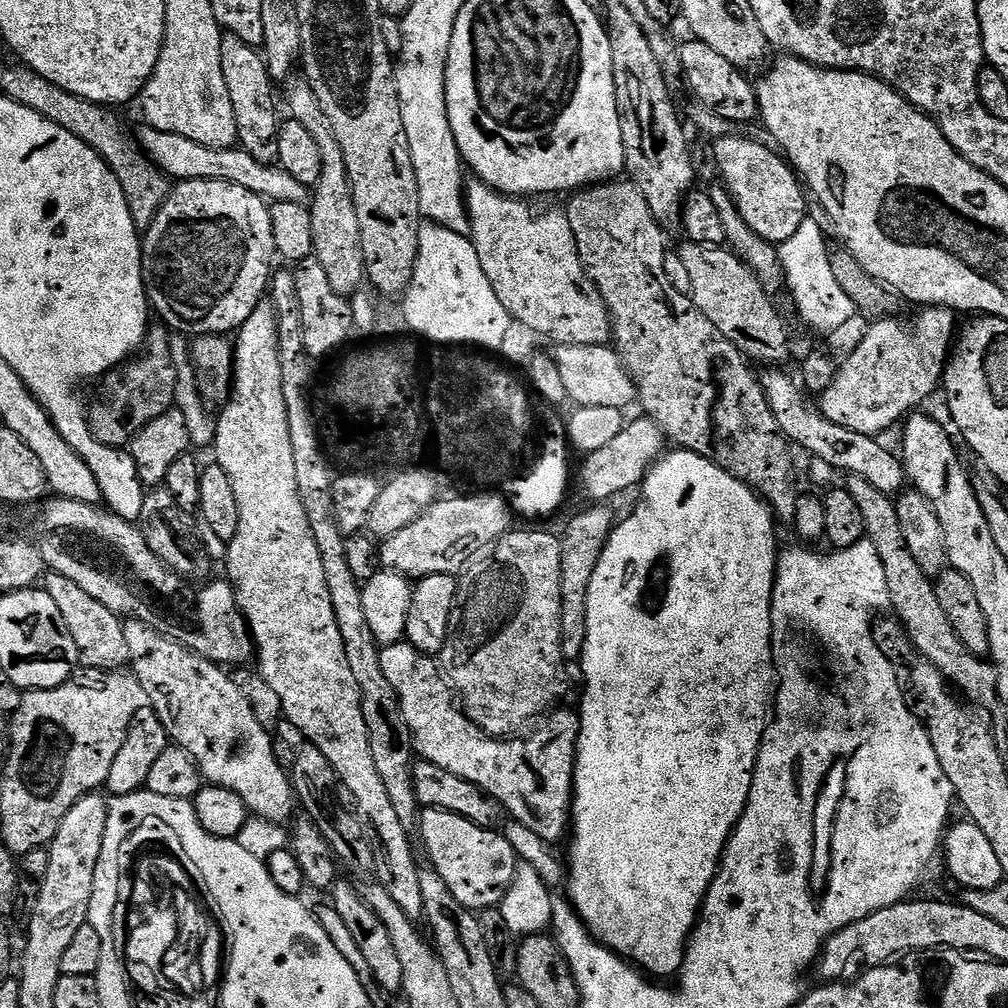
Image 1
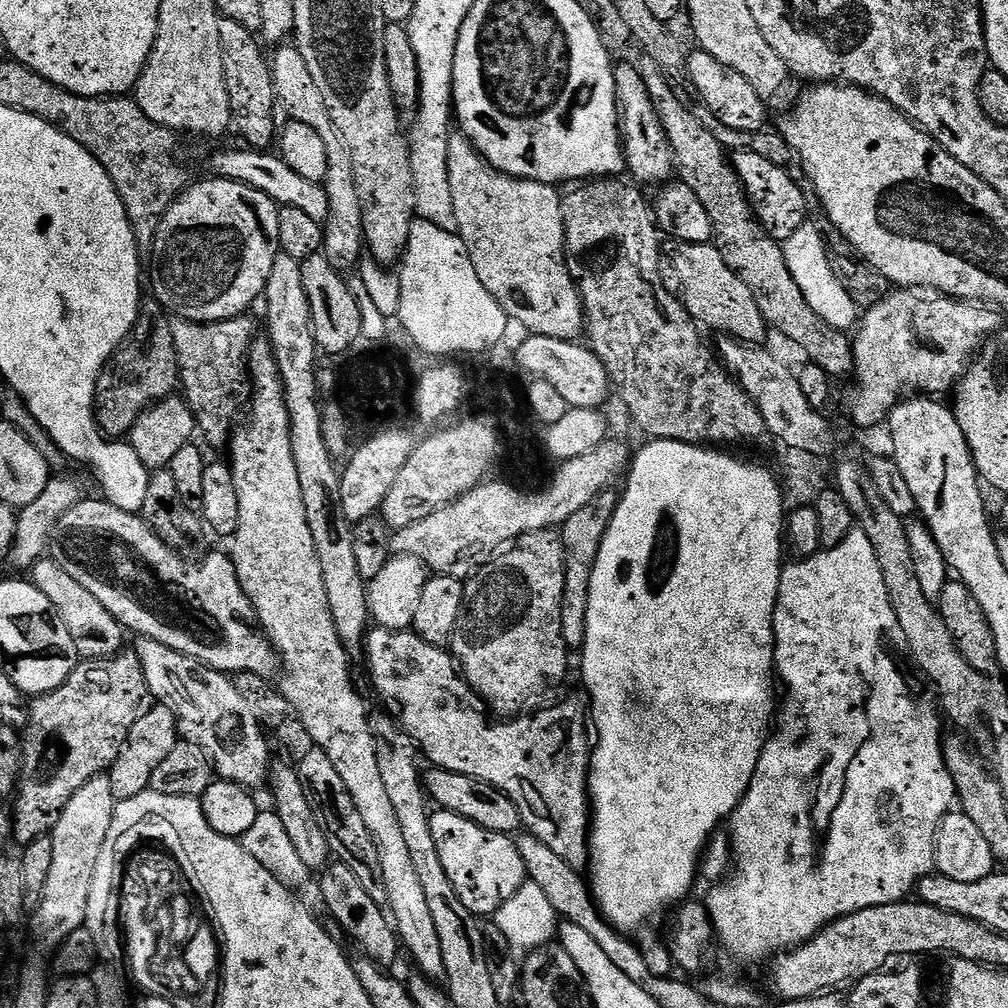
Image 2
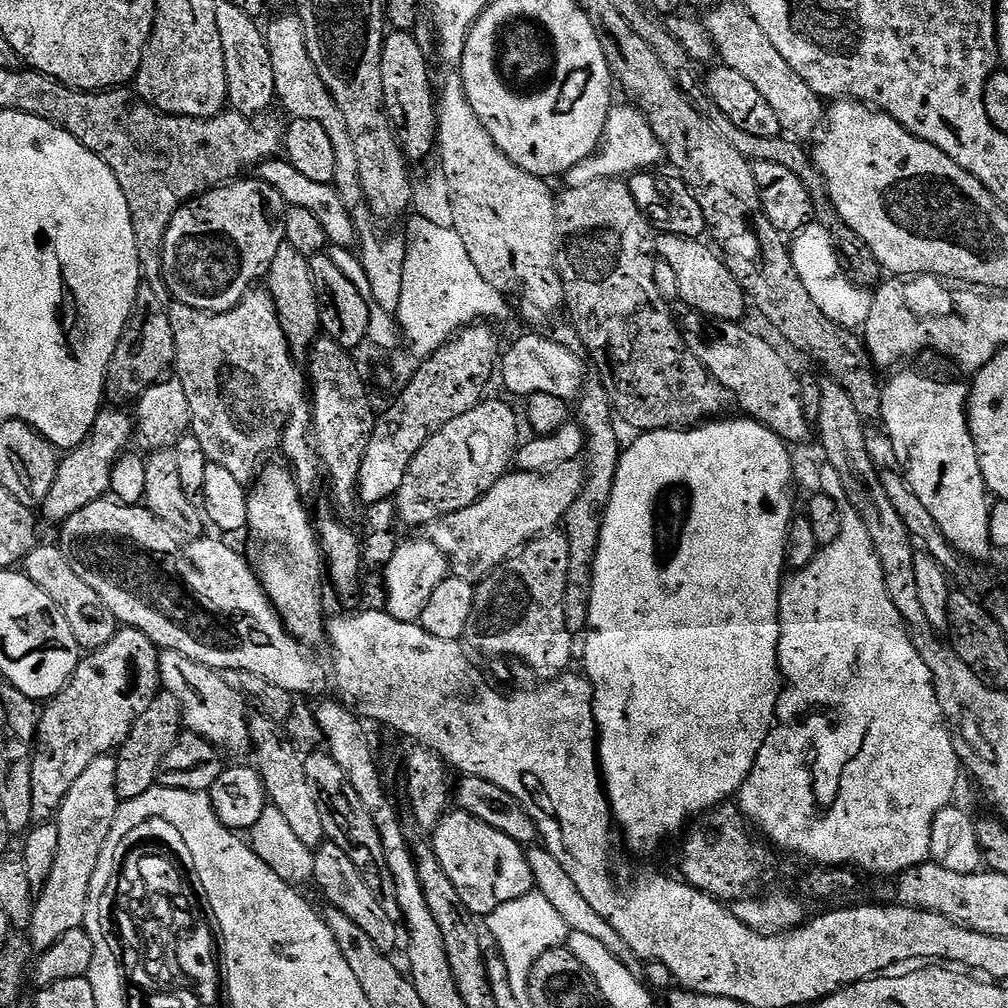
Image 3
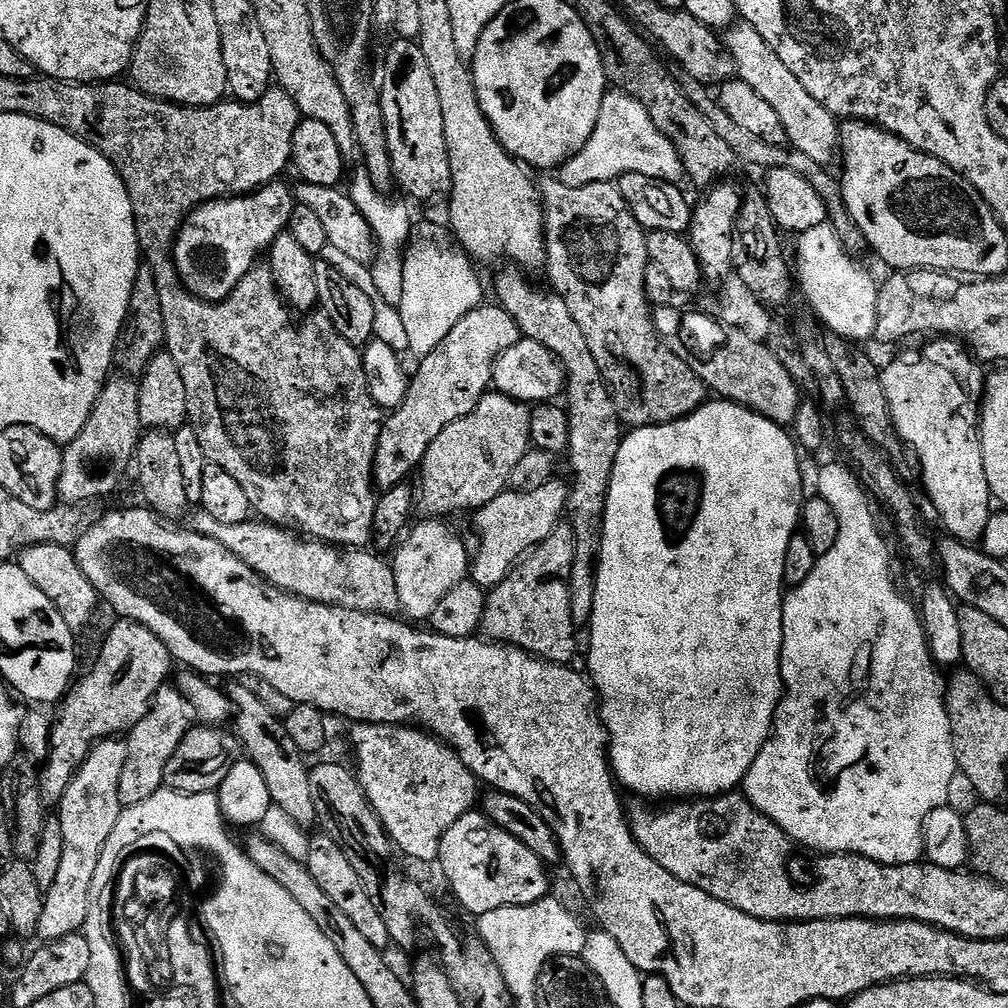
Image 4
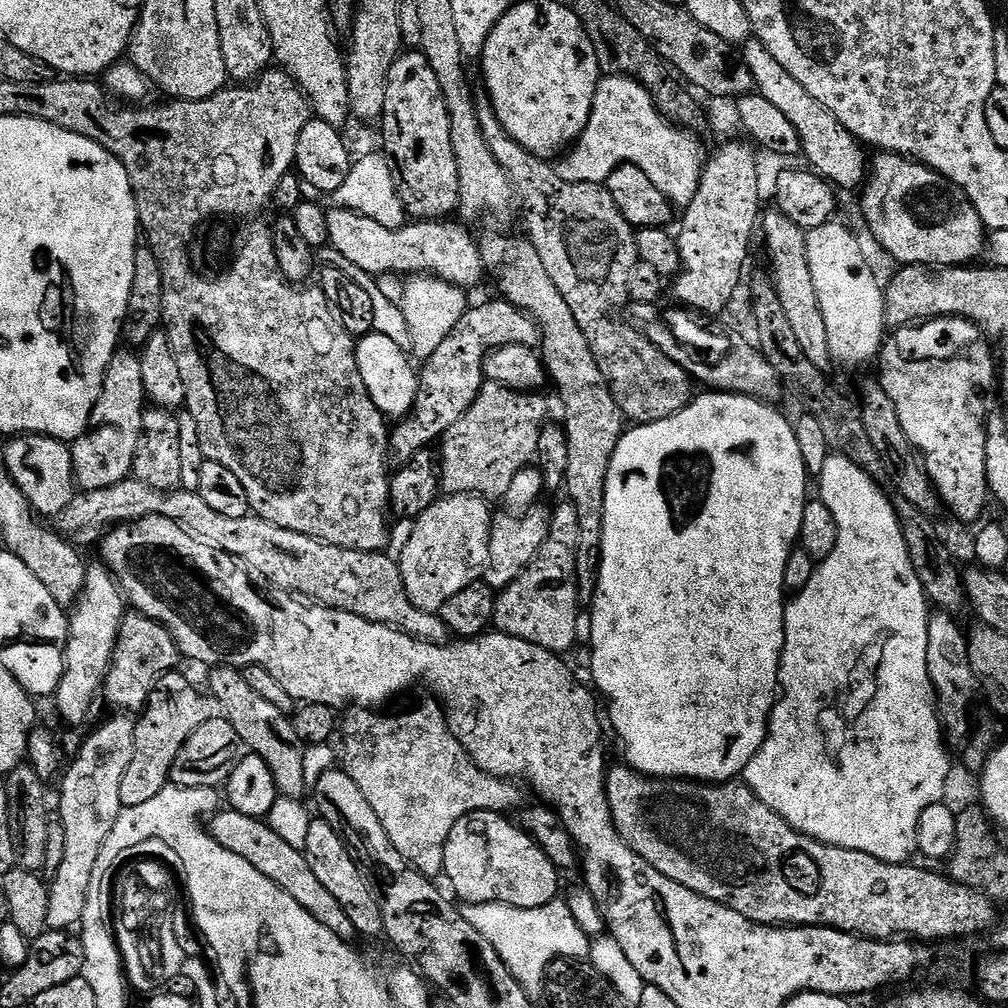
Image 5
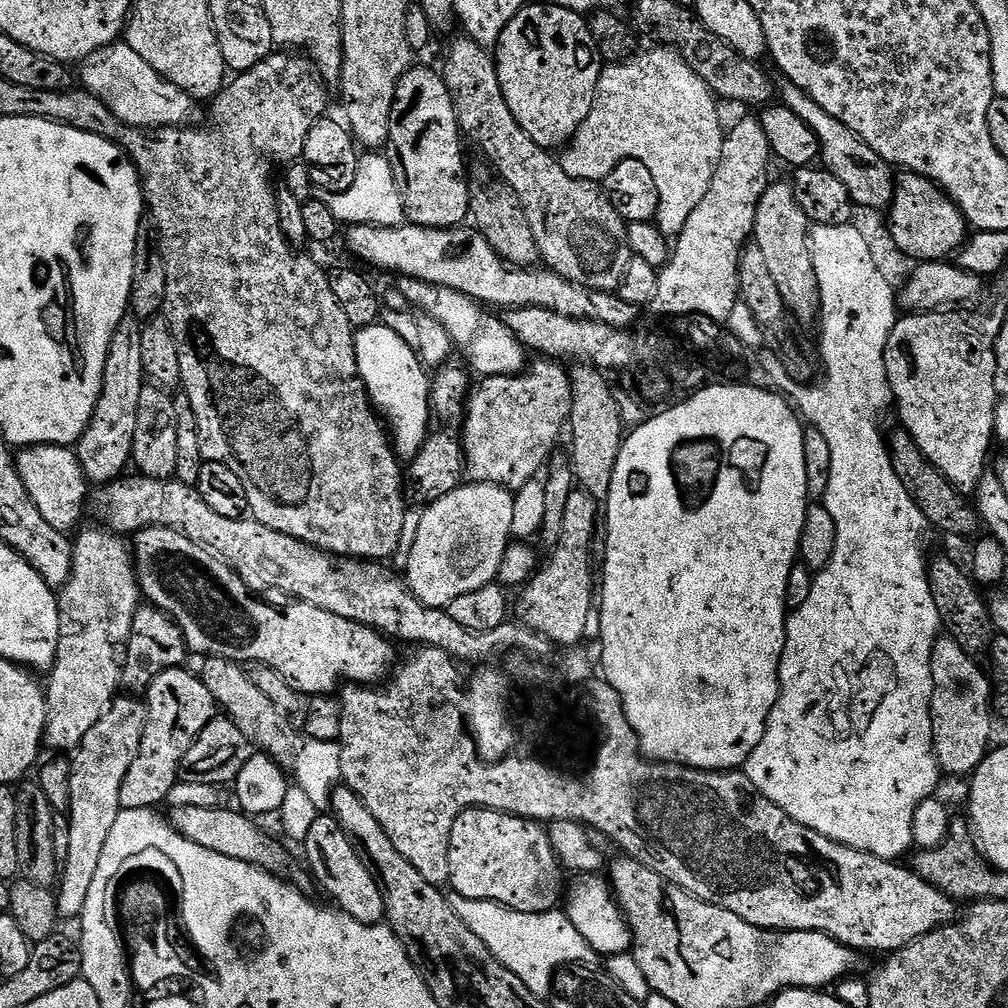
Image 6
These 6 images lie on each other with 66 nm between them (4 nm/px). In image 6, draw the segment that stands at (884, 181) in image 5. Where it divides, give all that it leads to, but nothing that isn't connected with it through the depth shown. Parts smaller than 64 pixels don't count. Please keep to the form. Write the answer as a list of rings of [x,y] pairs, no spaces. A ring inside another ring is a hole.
[[[904,172],[896,180],[896,193],[886,212],[887,227],[897,246],[917,262],[947,261],[966,239],[966,221],[960,207],[945,194],[934,180],[927,180],[917,172]]]

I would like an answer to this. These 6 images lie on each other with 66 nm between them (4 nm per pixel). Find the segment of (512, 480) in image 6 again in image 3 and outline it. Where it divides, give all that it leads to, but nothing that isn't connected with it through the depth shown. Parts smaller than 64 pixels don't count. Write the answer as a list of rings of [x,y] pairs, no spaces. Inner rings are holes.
[[[488,398],[474,406],[474,410],[454,418],[454,422],[446,422],[446,426],[437,430],[424,443],[422,450],[418,450],[418,454],[406,470],[406,478],[402,478],[402,486],[396,491],[394,499],[399,523],[427,526],[441,516],[466,510],[466,506],[474,506],[474,502],[481,500],[513,467],[514,457],[518,451],[516,435],[520,432],[519,426],[516,425],[516,416],[518,420],[517,409],[515,412],[510,405]]]

